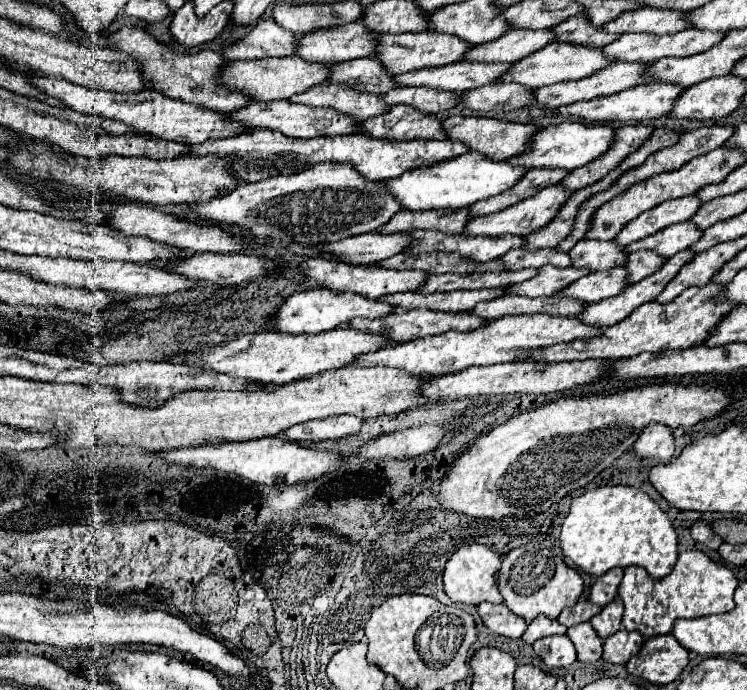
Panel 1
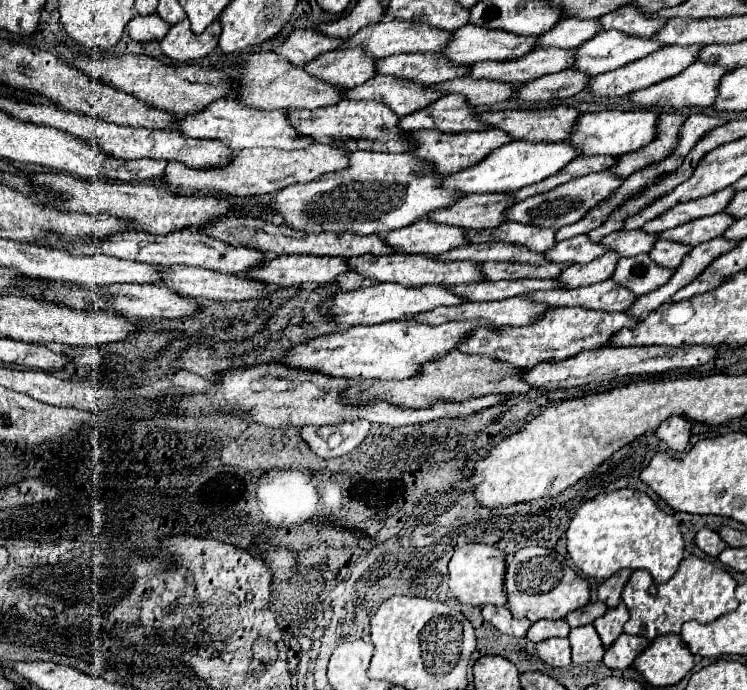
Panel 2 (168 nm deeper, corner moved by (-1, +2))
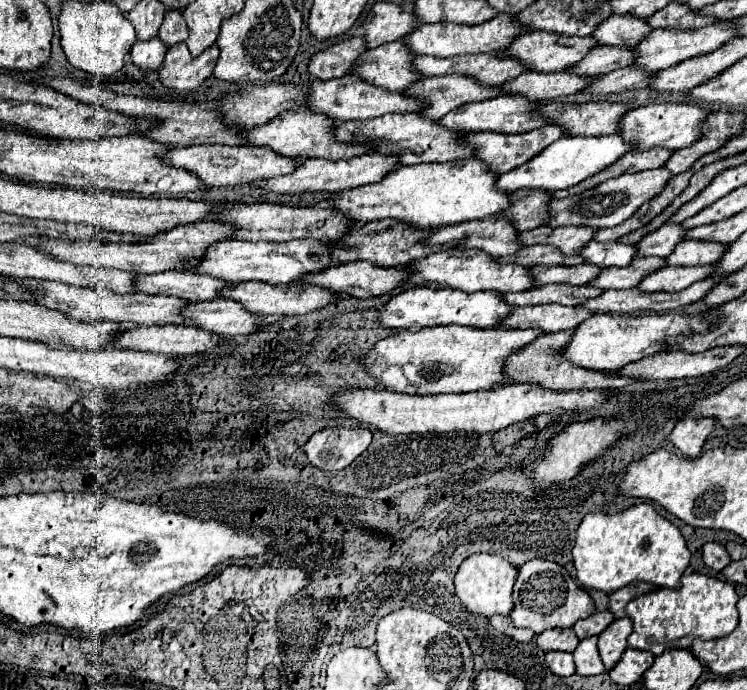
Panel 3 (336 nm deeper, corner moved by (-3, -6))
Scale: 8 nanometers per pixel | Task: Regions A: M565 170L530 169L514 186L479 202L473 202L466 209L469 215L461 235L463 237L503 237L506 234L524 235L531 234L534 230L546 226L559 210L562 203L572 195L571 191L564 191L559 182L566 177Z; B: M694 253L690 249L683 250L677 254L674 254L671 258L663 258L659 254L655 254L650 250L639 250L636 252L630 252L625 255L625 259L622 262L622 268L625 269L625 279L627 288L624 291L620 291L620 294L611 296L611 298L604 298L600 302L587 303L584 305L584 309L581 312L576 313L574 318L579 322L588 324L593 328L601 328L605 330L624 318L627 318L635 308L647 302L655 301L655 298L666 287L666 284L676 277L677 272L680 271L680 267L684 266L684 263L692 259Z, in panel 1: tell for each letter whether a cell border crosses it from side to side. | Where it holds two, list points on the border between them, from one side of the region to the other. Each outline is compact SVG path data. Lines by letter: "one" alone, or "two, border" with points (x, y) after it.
A: two, border (558, 185), (547, 185), (531, 196), (525, 197), (504, 209), (469, 219)
B: two, border (667, 260), (646, 277), (634, 284), (627, 284)

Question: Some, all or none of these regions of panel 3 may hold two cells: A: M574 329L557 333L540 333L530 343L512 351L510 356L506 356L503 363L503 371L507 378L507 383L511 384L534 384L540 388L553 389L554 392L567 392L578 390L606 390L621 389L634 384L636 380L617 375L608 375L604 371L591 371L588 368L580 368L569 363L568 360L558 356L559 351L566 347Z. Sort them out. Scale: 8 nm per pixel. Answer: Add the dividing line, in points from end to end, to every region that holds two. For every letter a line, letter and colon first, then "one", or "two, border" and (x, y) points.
A: one

